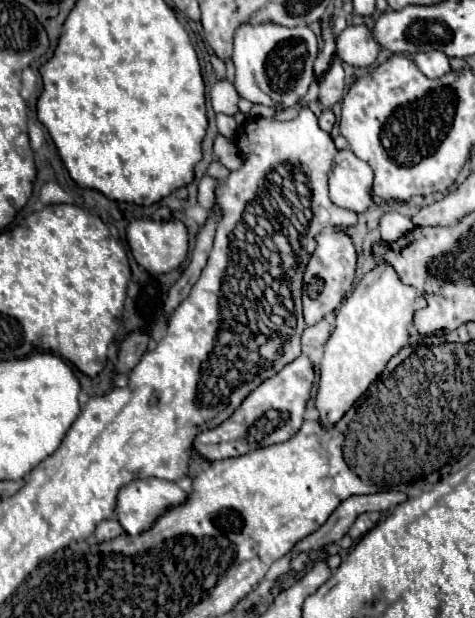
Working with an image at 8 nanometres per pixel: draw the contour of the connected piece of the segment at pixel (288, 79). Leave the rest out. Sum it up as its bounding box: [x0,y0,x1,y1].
[234,22,318,108]

